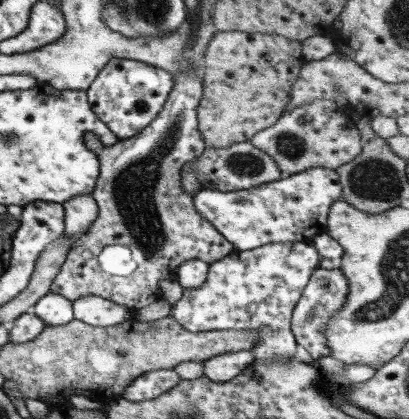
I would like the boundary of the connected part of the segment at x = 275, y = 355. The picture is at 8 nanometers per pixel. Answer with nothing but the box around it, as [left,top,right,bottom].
[171,241,321,362]

